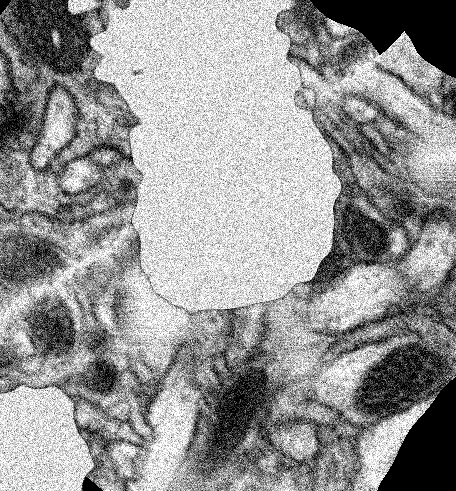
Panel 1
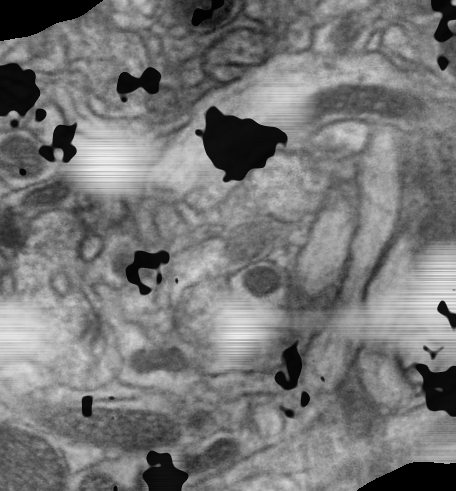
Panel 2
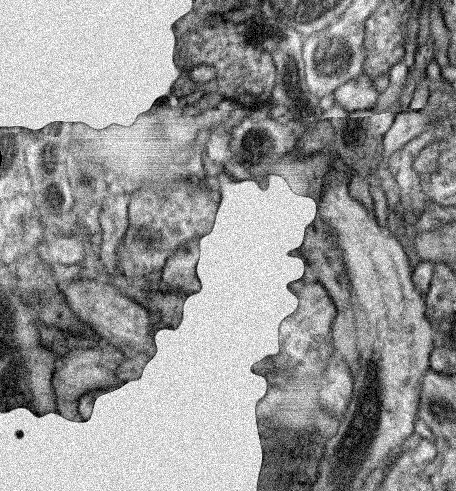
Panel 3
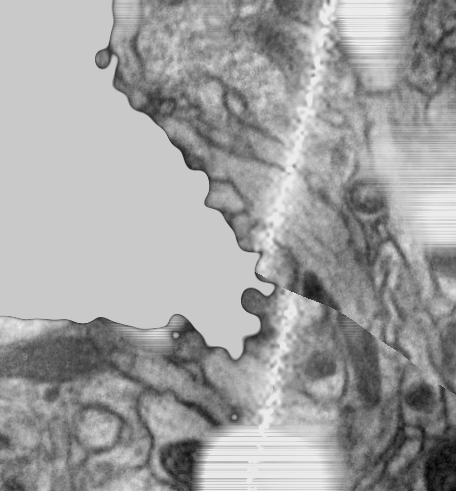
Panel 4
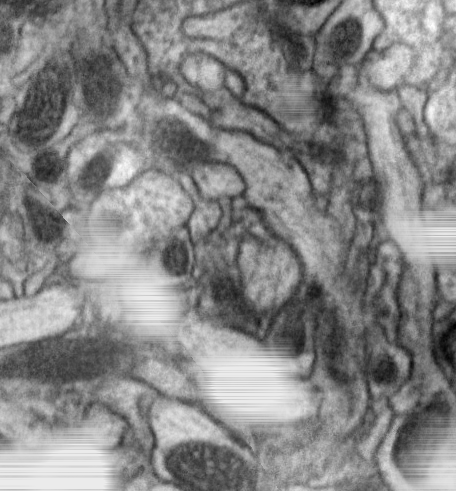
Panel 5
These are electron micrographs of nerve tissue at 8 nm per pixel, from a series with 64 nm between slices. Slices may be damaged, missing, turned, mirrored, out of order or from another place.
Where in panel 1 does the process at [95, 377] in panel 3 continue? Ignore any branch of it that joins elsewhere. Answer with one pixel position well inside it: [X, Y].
[296, 401]

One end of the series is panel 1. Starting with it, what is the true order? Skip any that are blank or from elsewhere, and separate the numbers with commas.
1, 5, 4, 2, 3

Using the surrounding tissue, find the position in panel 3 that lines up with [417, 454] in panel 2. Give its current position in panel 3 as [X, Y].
[10, 390]

